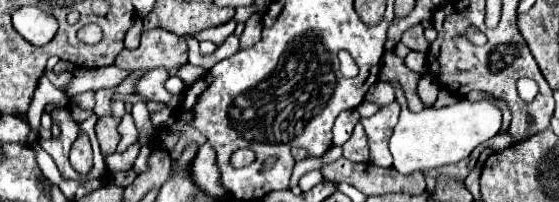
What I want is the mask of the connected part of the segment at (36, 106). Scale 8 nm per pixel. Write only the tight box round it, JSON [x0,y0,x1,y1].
[27,75,63,131]

